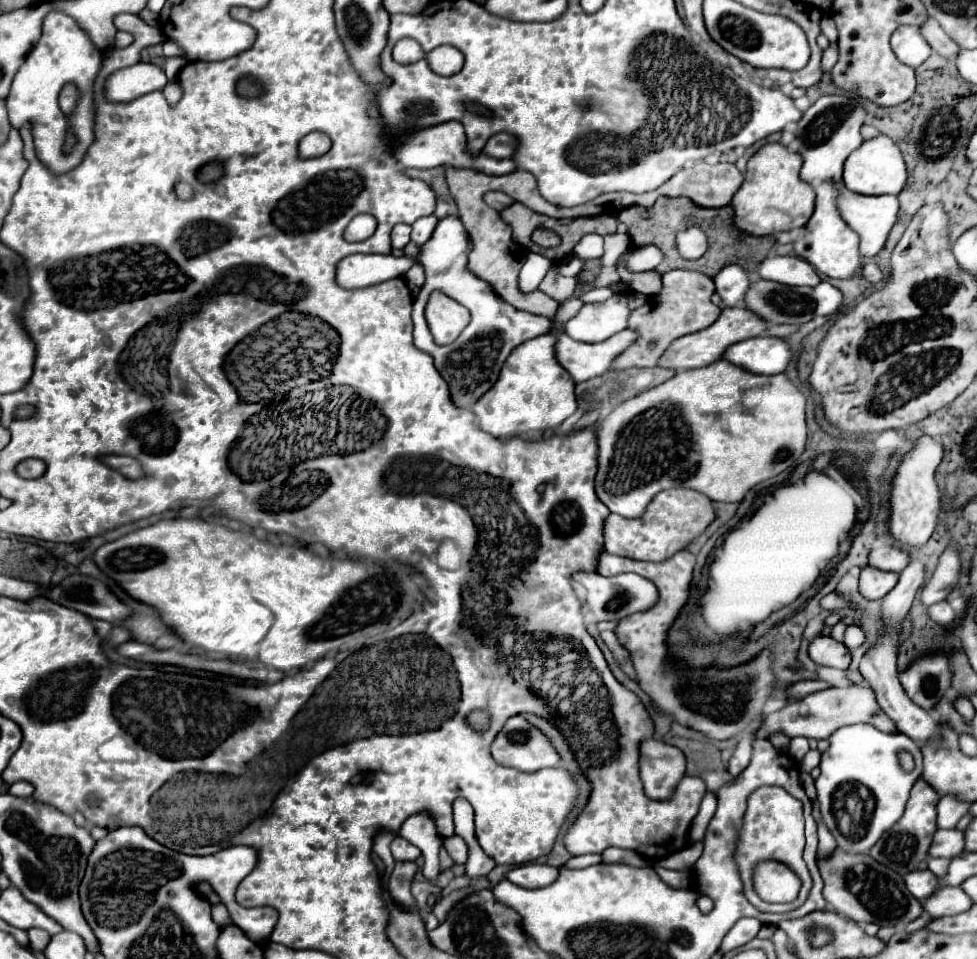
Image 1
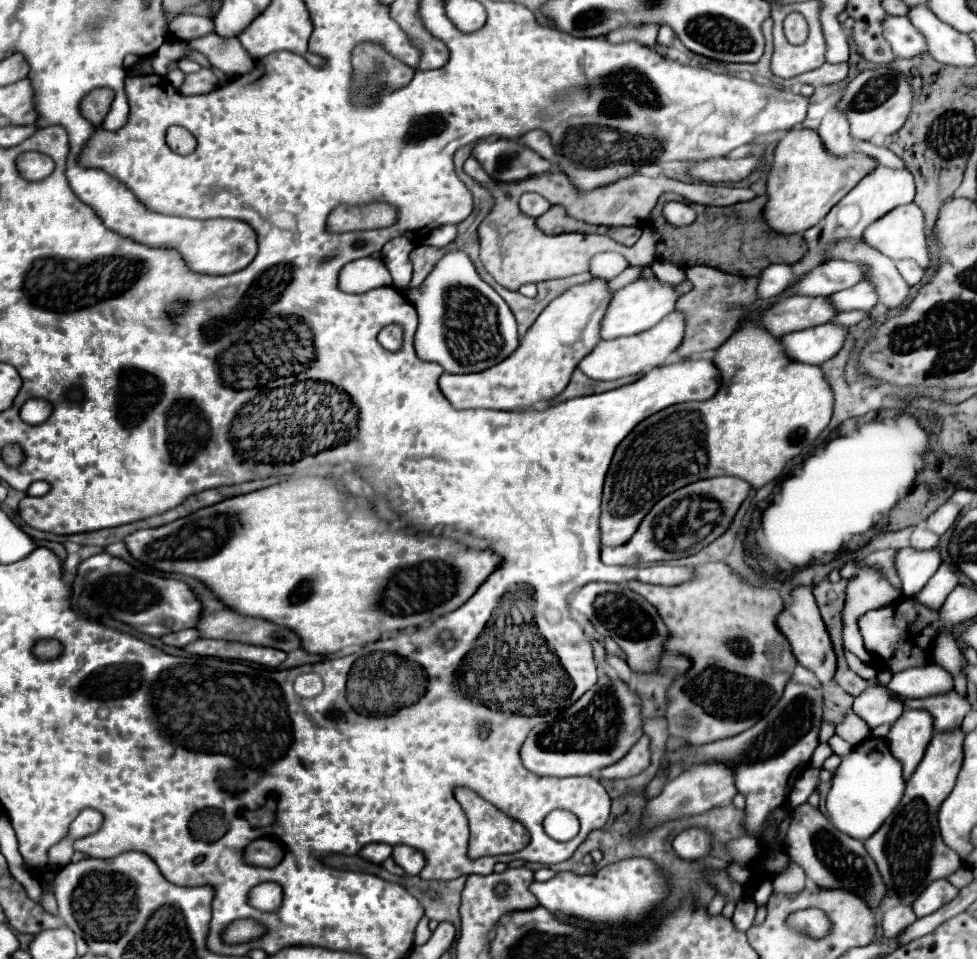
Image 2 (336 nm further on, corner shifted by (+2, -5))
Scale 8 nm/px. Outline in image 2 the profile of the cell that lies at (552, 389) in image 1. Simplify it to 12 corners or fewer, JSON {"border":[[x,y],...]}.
{"border":[[595,278],[539,314],[507,360],[443,374],[457,410],[529,410],[601,340]]}

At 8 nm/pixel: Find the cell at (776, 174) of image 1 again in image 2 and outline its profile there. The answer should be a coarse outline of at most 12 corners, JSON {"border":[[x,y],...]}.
{"border":[[813,130],[775,148],[763,218],[801,234],[871,172]]}

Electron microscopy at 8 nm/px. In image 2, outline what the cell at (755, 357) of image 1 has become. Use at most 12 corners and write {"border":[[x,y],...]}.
{"border":[[821,324],[781,338],[789,360],[819,366],[839,352],[845,328]]}

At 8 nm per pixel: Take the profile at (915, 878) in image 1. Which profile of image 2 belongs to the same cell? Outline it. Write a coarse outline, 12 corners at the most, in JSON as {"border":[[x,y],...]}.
{"border":[[935,880],[917,896],[913,912],[923,918],[951,902],[959,890]]}

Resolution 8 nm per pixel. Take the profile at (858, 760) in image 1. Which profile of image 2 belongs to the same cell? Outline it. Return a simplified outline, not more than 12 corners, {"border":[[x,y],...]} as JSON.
{"border":[[869,736],[837,766],[825,810],[867,840],[905,792],[885,738]]}

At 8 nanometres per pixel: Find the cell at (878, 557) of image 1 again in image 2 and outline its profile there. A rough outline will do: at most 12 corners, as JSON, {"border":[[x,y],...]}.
{"border":[[945,502],[927,518],[927,528],[941,536],[951,528],[961,506]]}

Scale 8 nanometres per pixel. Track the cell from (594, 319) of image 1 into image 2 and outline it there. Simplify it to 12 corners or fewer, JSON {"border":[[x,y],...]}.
{"border":[[637,280],[611,294],[601,338],[653,328],[673,312],[673,286]]}

